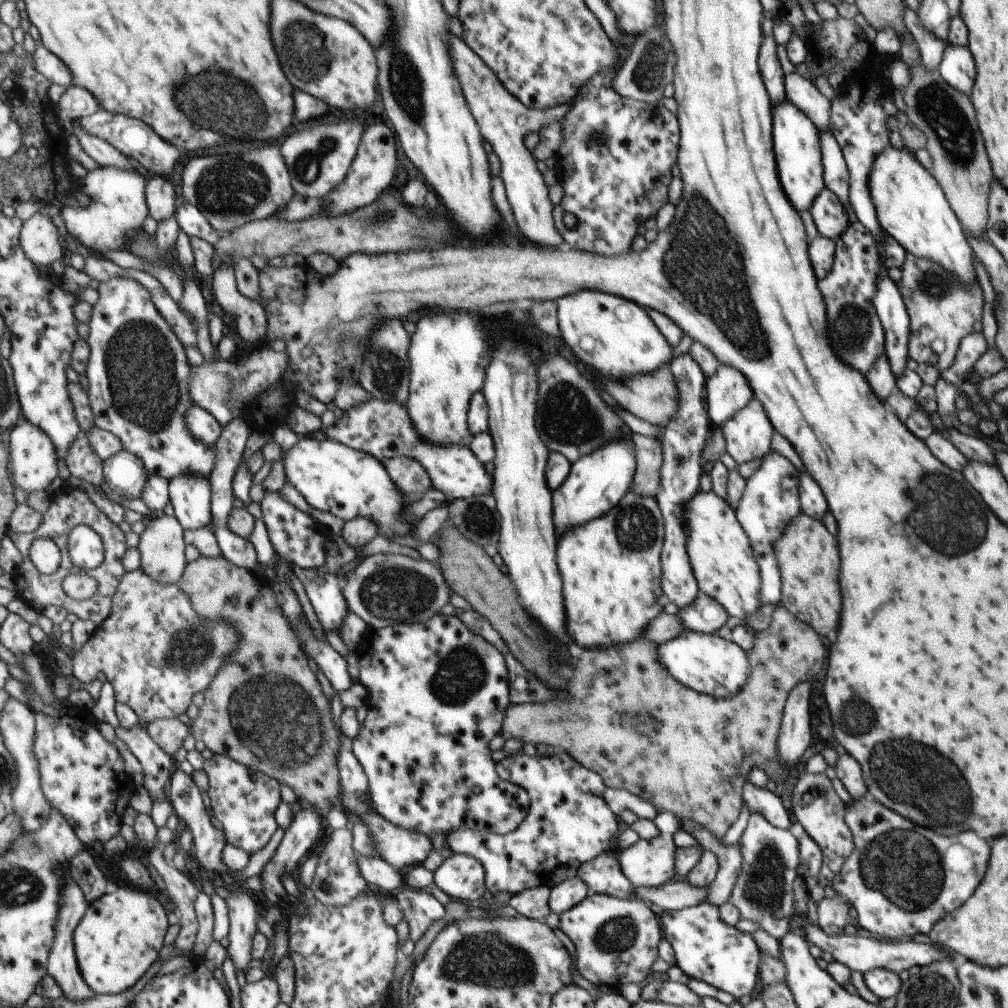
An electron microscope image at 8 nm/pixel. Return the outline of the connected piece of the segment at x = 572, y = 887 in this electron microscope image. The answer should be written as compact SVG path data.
M578 877L555 880L549 895L549 910L560 916L587 898L587 885Z

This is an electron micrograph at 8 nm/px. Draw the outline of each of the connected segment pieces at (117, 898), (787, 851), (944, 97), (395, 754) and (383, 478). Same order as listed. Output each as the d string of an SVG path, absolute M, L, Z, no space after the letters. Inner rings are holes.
M134 884L115 887L91 904L75 933L77 958L82 975L97 994L120 994L130 990L159 962L160 950L168 940L170 918L166 906L154 892Z
M752 811L746 831L739 841L743 866L730 901L738 908L741 919L758 922L761 928L781 942L788 932L790 916L794 913L793 881L798 867L798 842L792 834L782 834L770 825L762 813Z
M921 62L910 70L911 80L904 90L905 114L910 123L926 136L925 149L932 158L932 174L954 208L955 216L960 218L964 232L974 239L983 239L989 223L989 193L994 176L972 102L966 92L951 88L937 70L927 73Z
M436 614L434 616L425 617L425 620L418 622L417 624L396 624L395 626L385 627L382 629L369 629L368 632L362 638L362 641L354 649L360 661L360 677L358 682L365 686L367 692L369 693L368 704L367 704L367 716L364 722L364 726L361 728L359 736L354 739L353 752L354 757L360 762L362 769L365 770L366 777L369 780L369 798L375 812L388 820L390 824L396 825L399 828L421 833L423 836L434 837L435 835L441 835L446 840L446 836L454 831L460 831L461 829L470 829L471 831L485 831L485 832L498 832L500 835L504 835L513 832L516 828L521 827L521 824L526 819L526 814L528 814L528 808L531 806L529 793L521 786L516 785L510 781L504 781L498 778L496 770L494 770L494 762L492 762L492 756L490 756L490 740L500 733L504 724L504 714L508 714L508 704L510 704L510 684L508 684L508 670L506 670L506 662L504 662L504 656L500 654L500 650L496 646L489 644L484 637L473 633L472 630L468 628L462 621L460 621L456 616L447 616L442 614Z
M301 438L287 452L284 462L289 482L312 507L320 511L332 513L345 522L352 521L357 517L370 517L378 524L380 534L390 540L396 536L411 534L411 528L416 525L409 525L400 520L400 513L403 508L410 504L403 502L403 493L397 488L397 485L394 485L388 470L369 453L358 451L335 439L315 440Z

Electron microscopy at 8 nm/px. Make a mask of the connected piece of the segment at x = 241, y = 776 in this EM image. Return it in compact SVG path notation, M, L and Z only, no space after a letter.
M214 755L211 760L205 760L204 770L211 783L208 793L212 810L223 823L228 842L252 855L266 849L281 830L276 816L283 804L281 782L227 755Z

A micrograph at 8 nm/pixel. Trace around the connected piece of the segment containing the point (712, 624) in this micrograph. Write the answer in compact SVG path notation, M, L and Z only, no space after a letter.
M705 593L698 595L690 605L682 607L677 614L681 626L698 633L716 633L726 622L727 611Z

